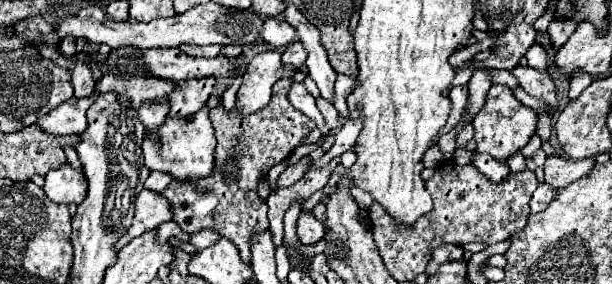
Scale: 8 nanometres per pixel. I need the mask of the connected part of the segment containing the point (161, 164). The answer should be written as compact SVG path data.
M204 105L192 119L176 119L168 115L166 121L158 127L156 135L160 137L160 149L156 147L156 143L152 143L152 139L148 139L148 131L142 141L144 165L150 171L162 171L180 181L196 181L212 173L216 137L214 137L214 127L208 119L208 105Z

